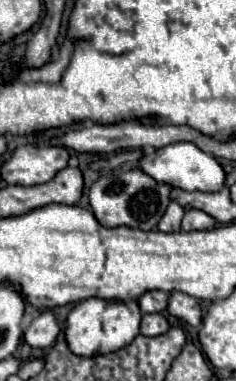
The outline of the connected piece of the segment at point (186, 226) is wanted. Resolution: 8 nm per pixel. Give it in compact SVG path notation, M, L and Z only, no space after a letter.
M186 210L182 220L182 230L210 230L216 226L216 220L202 210Z

